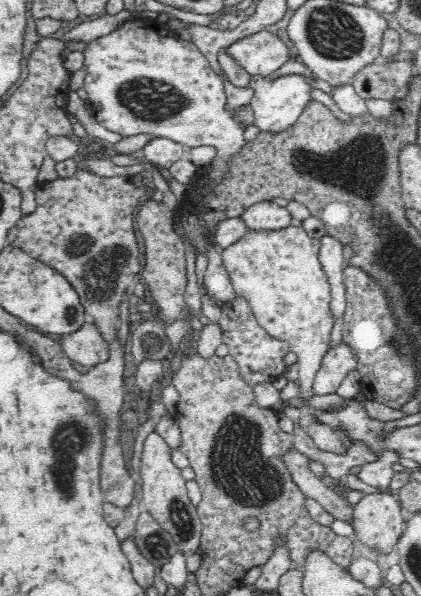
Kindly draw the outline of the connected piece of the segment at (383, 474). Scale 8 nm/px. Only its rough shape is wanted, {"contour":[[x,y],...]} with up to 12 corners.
{"contour":[[385,451],[365,462],[357,479],[378,491],[390,491],[396,453]]}

